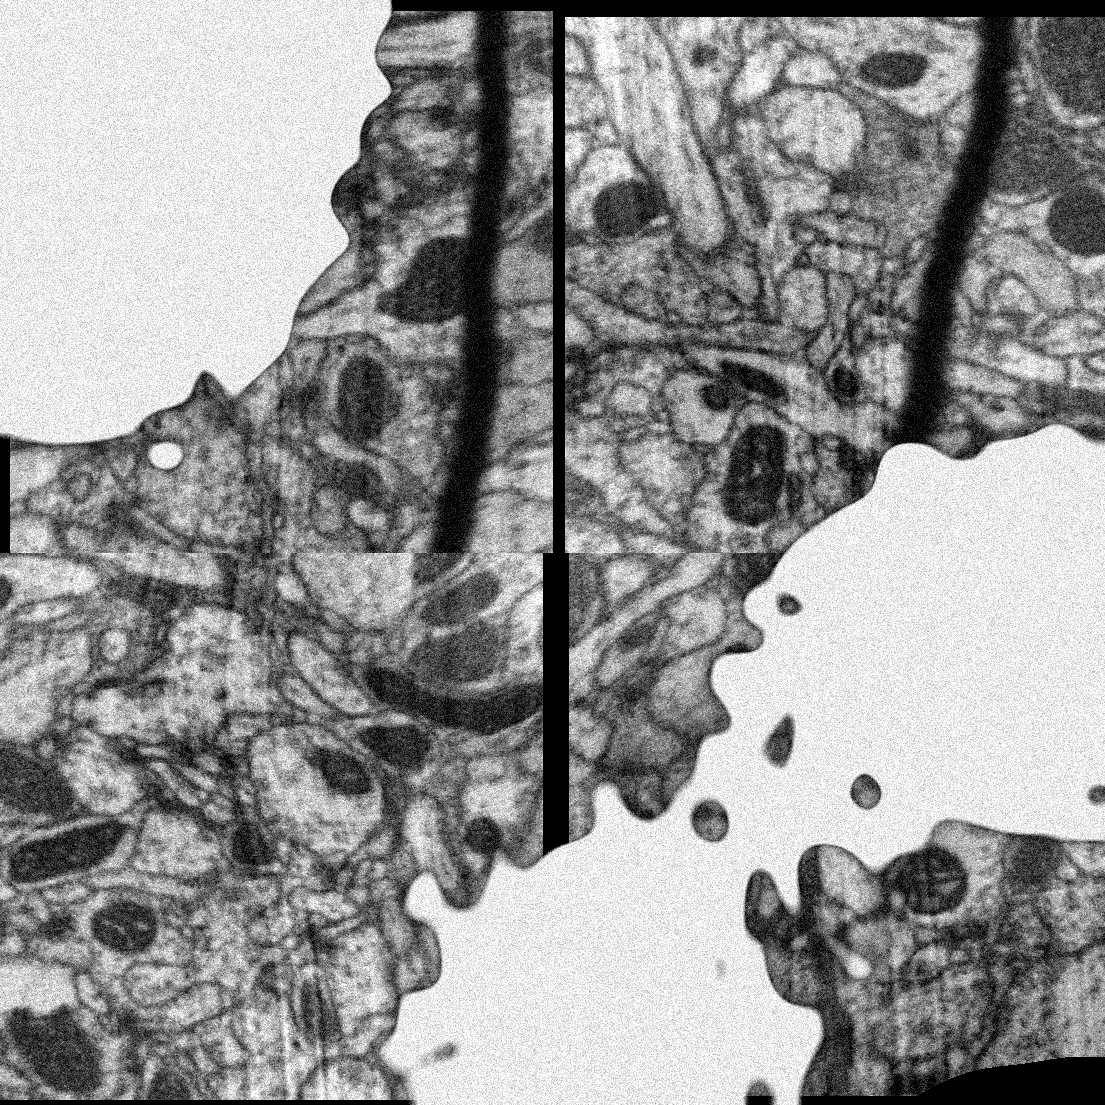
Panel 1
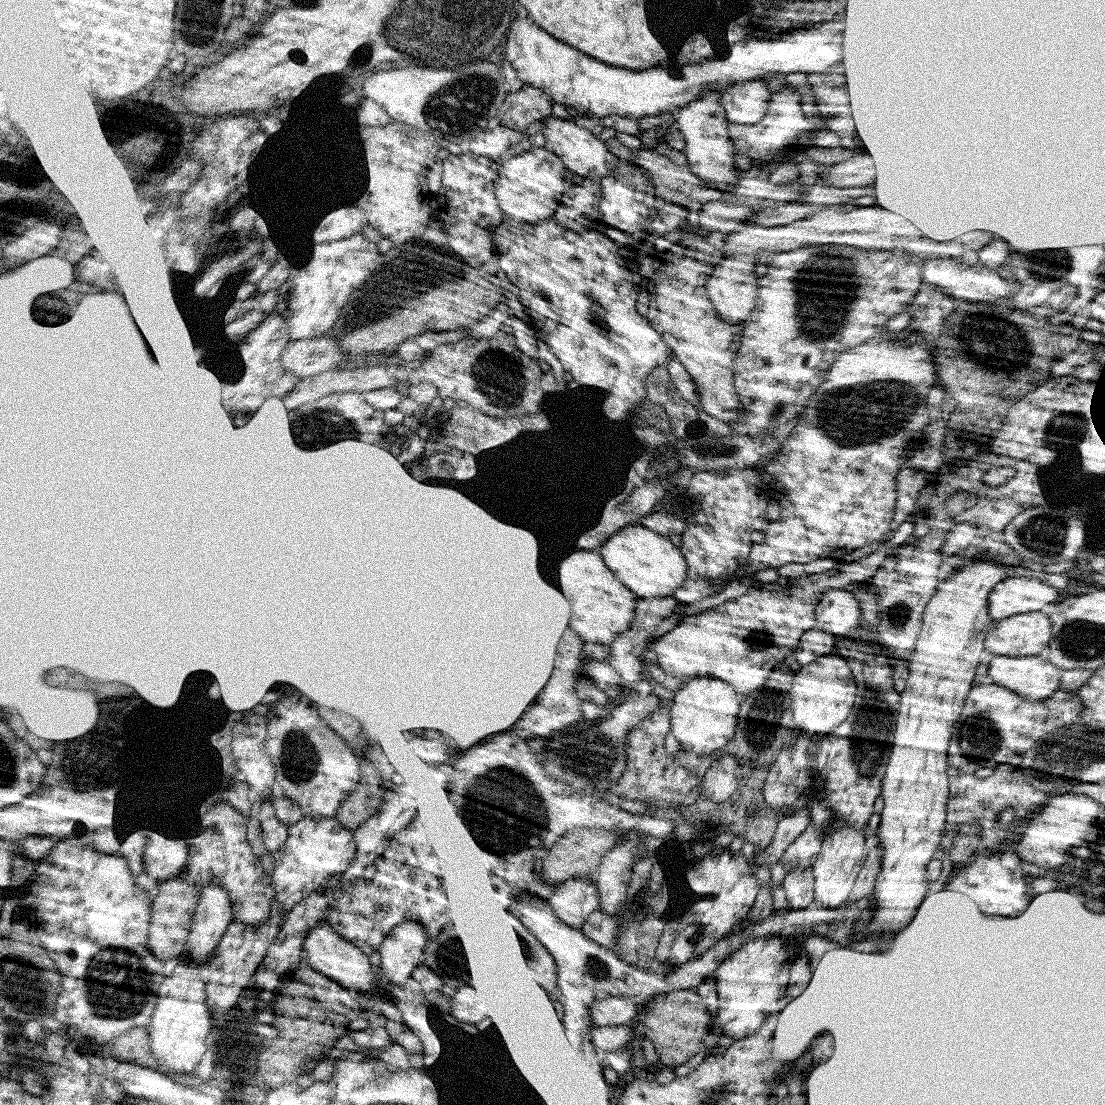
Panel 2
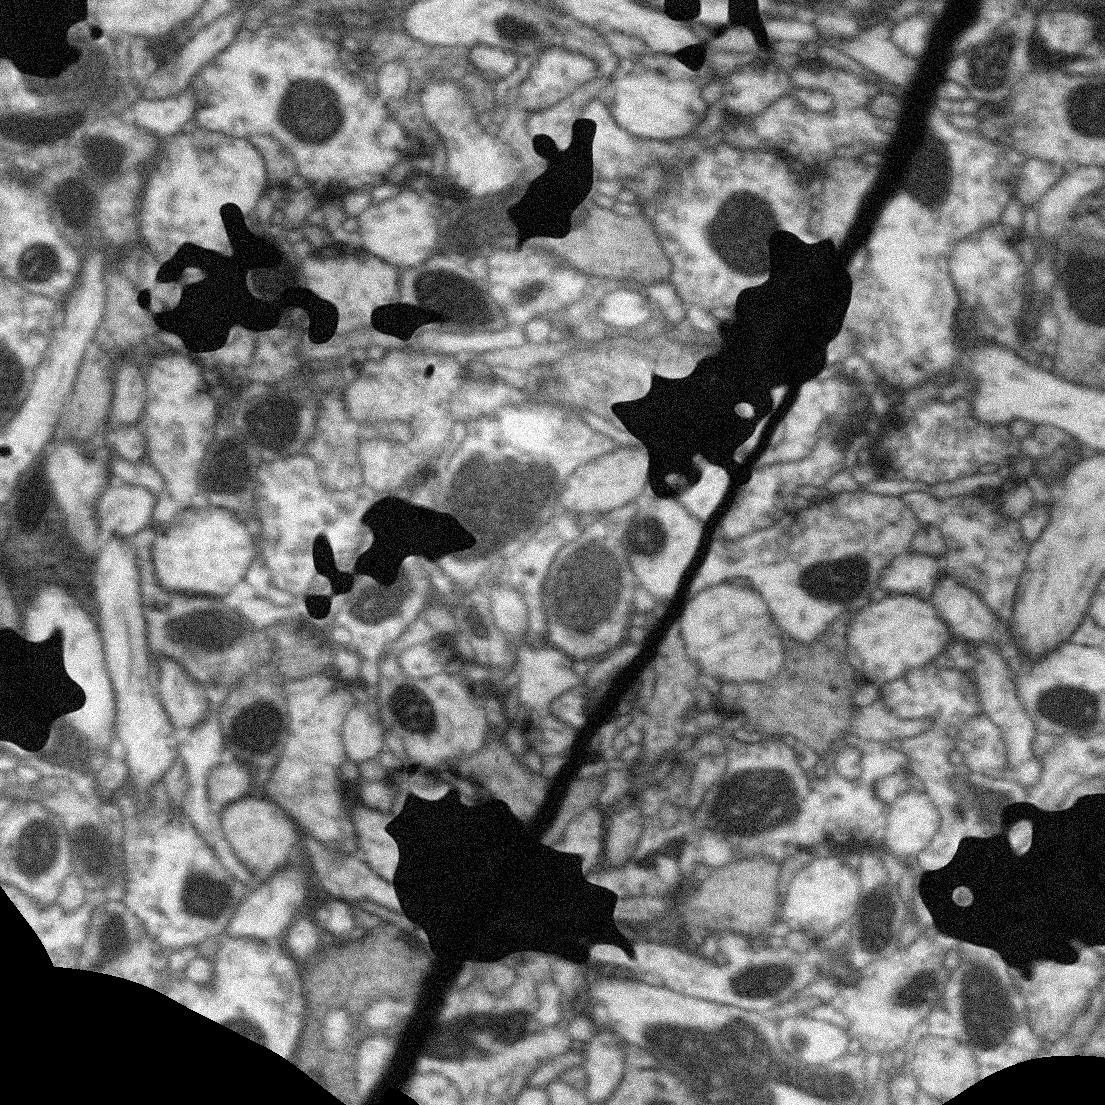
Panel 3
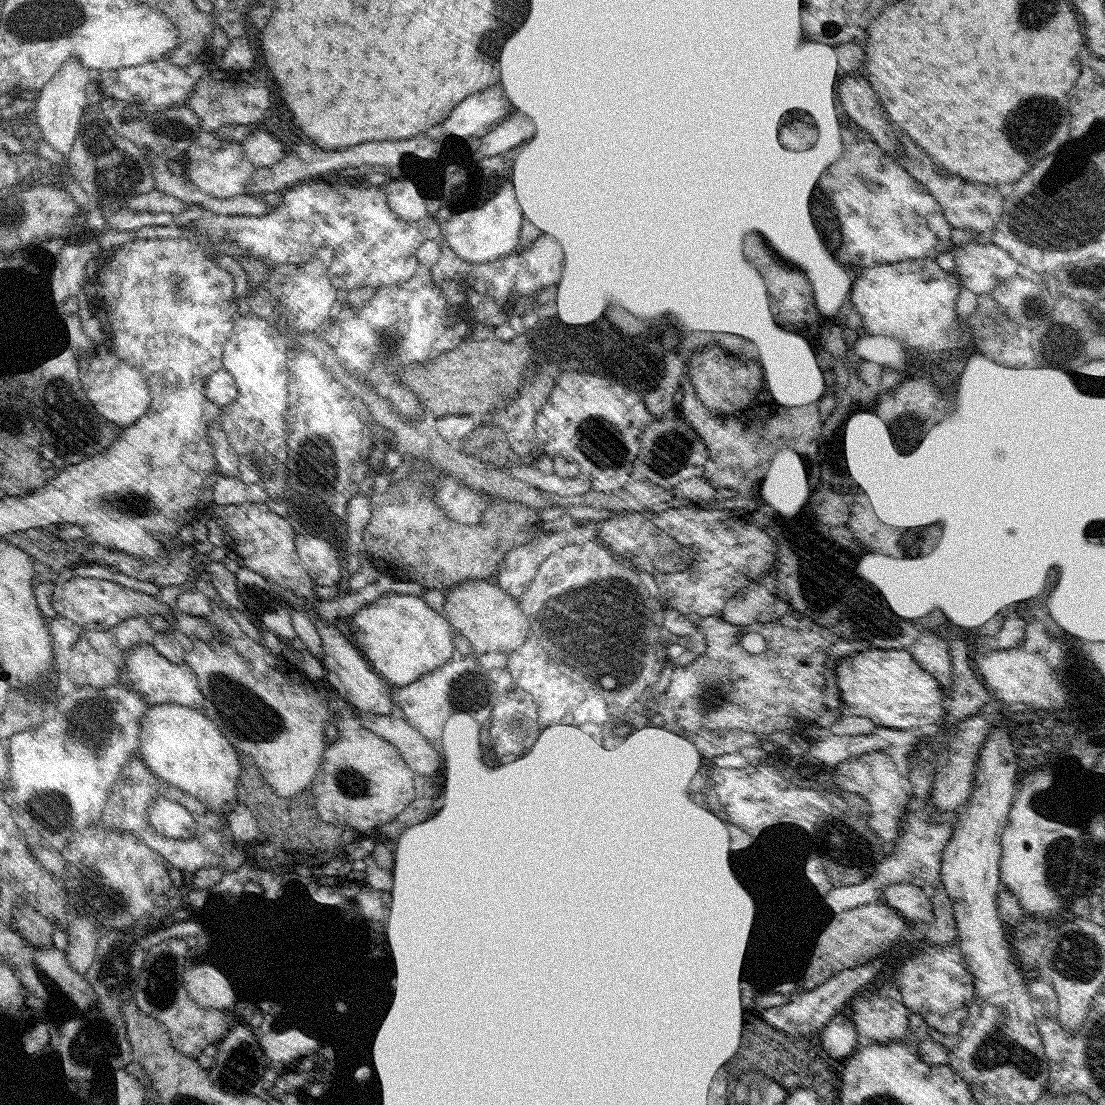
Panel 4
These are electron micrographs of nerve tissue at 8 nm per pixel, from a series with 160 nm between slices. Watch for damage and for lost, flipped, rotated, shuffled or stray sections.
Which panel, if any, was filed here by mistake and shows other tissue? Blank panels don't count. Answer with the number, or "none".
none

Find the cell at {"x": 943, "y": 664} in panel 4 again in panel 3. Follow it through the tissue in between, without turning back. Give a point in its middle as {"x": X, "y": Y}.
{"x": 178, "y": 416}

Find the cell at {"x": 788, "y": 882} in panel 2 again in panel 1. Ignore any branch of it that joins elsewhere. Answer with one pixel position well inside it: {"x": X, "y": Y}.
{"x": 841, "y": 292}

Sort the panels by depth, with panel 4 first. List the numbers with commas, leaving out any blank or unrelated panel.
4, 3, 1, 2

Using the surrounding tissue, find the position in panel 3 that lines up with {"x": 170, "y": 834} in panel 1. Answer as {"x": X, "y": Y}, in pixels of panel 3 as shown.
{"x": 350, "y": 270}

